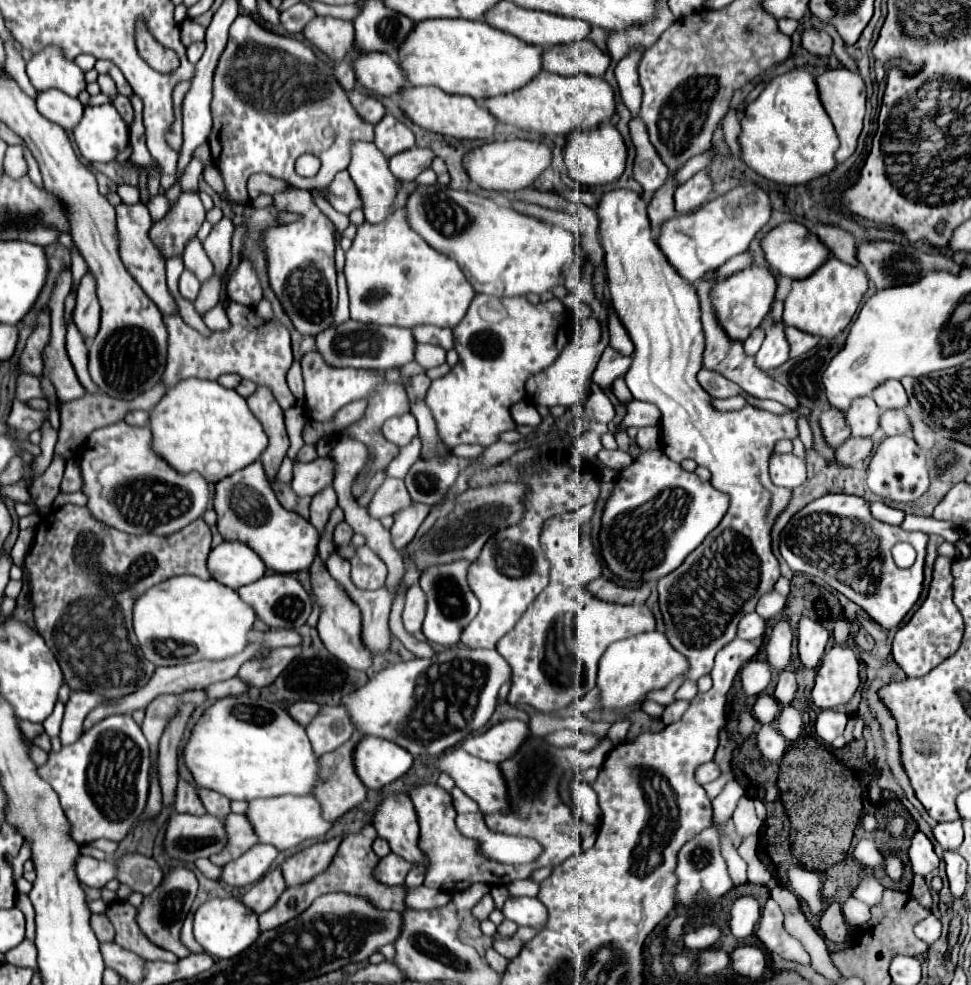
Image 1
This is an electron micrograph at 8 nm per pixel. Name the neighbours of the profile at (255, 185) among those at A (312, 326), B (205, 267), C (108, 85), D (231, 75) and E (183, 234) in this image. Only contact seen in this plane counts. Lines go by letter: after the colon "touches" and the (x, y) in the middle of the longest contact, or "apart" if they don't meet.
A: touches (281, 191)
B: apart
C: apart
D: touches (267, 174)
E: apart

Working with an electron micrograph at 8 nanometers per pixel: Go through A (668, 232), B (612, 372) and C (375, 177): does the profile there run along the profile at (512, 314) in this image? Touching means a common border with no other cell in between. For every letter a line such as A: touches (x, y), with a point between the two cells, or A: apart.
A: apart
B: apart
C: apart

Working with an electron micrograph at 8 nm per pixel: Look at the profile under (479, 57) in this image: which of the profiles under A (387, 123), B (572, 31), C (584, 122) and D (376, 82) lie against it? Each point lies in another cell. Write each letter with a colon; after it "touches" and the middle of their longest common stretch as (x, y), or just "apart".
A: apart
B: touches (513, 34)
C: touches (513, 91)
D: touches (404, 69)

